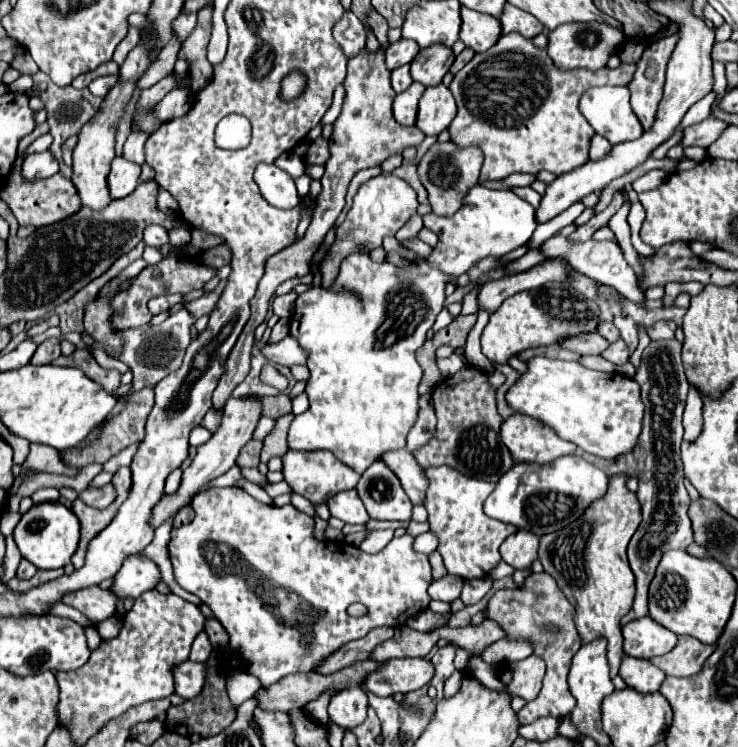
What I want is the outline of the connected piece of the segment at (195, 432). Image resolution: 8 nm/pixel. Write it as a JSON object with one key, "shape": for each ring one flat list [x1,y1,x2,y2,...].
{"shape":[[196,427,196,429,192,429,192,435,190,435,190,445,192,447,200,447,202,443,206,443,208,439,212,437,212,433,210,431,206,431,204,427]]}

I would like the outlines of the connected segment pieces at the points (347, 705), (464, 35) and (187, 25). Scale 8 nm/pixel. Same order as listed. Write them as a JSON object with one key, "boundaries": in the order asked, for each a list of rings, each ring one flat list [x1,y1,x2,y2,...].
{"boundaries":[[[352,687,330,699,328,717,332,723,344,729,354,729,366,719,366,709,368,709,366,693,360,687]],[[462,7,460,39,466,43,466,47,474,49,476,53,488,51,498,41,500,33,502,33,502,27,496,17]],[[180,13,174,21,172,21,174,31,186,39,188,33,192,33,192,29,196,27,196,15,194,13]]]}

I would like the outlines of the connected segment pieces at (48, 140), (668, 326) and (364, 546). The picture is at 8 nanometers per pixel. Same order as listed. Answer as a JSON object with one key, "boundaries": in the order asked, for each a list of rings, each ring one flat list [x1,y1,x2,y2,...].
{"boundaries":[[[46,133,46,135,38,137,38,139,28,147,28,153,26,153,26,155,34,153,34,151,46,151,46,149,50,149,50,145,52,145,52,135]],[[658,321,648,329,650,339,672,339,676,331,676,323,672,321]],[[386,529,386,531,368,531,368,535,364,537,364,541,358,545,362,551,366,553,378,553,382,551,390,541,392,541,394,531]]]}

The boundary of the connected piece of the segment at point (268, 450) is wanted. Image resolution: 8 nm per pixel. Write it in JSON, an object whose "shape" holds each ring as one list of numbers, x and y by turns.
{"shape":[[292,413,276,419,276,427,274,431,264,439,264,449,262,449,262,463,268,463,272,457,284,457,288,451,286,445,286,431,290,421,294,419]]}

